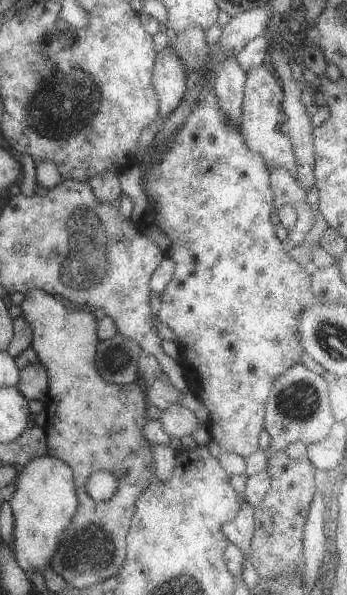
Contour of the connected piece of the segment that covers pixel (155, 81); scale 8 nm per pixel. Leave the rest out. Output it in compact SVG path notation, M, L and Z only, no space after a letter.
M166 46L156 54L154 68L150 74L150 86L158 100L158 116L164 120L172 110L178 108L182 96L188 90L184 64Z

